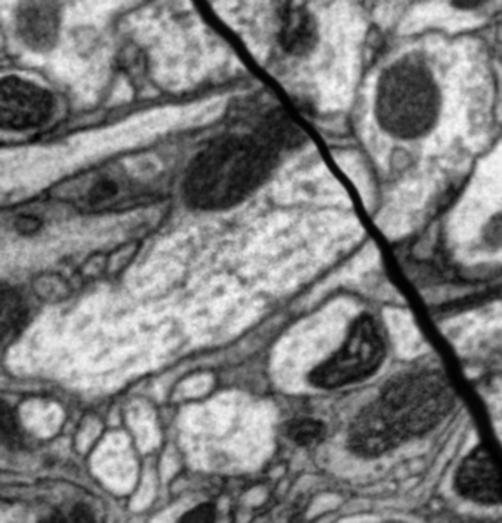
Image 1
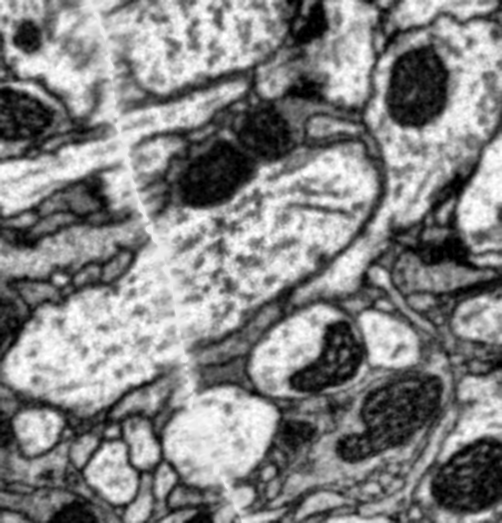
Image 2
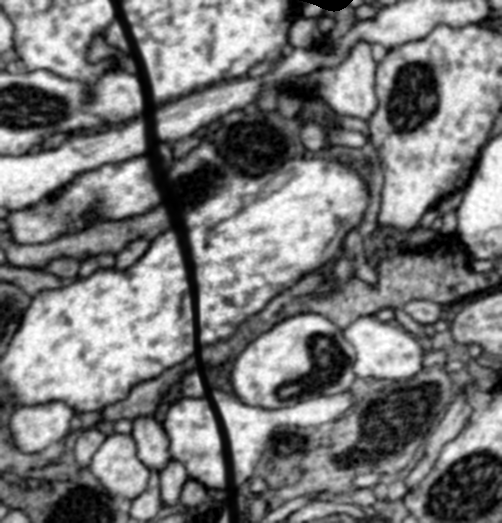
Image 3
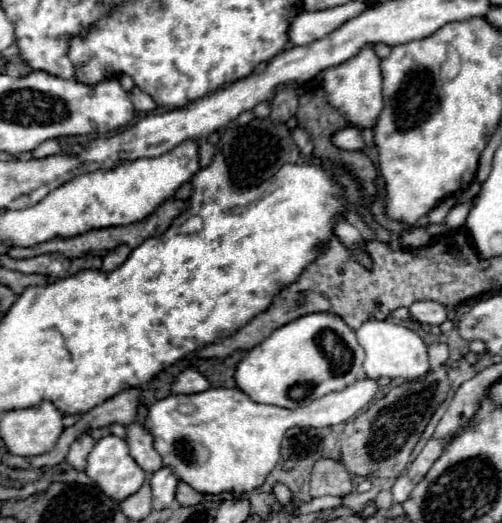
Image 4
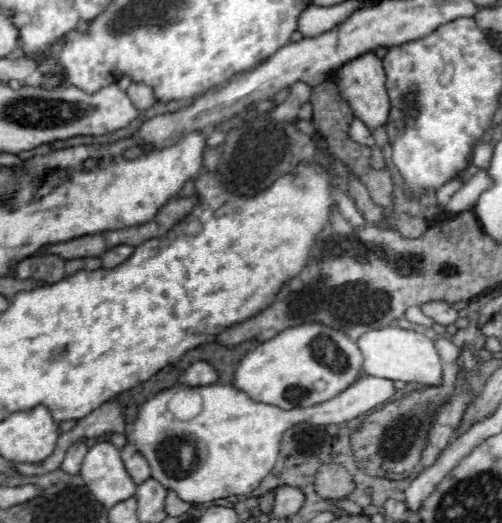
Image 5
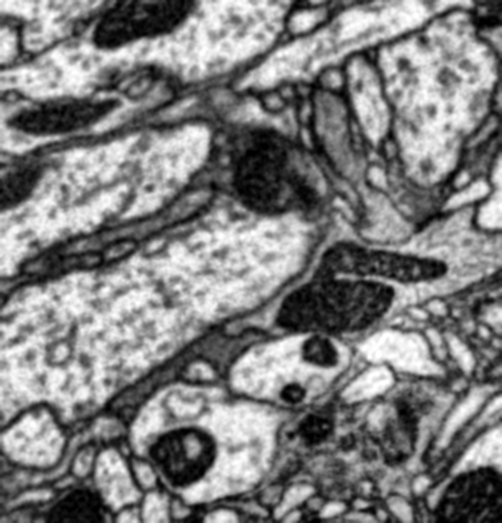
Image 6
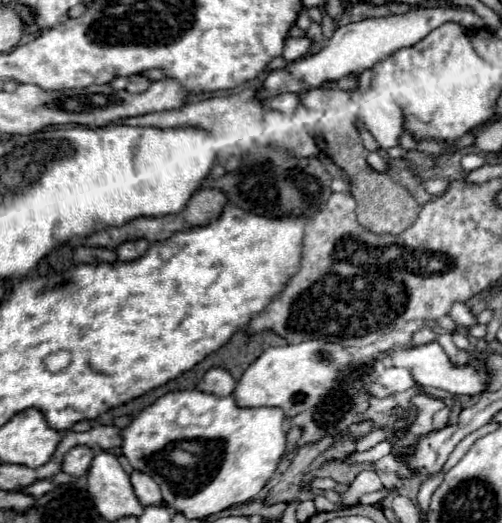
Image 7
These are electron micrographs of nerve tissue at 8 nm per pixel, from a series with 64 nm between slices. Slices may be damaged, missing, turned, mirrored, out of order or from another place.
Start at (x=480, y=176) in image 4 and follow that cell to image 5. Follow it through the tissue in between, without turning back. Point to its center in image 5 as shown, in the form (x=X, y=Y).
(x=482, y=157)

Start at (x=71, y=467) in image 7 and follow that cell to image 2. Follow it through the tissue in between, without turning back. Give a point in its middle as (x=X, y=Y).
(x=83, y=448)

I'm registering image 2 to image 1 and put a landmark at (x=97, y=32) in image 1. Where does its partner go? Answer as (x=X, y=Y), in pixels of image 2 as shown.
(x=91, y=44)

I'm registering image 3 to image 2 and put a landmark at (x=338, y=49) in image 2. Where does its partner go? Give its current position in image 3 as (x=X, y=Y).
(x=337, y=56)

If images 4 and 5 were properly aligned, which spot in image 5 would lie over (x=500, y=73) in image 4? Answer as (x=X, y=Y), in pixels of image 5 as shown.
(x=494, y=75)

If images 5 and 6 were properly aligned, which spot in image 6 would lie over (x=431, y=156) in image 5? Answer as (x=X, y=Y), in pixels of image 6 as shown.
(x=428, y=163)

